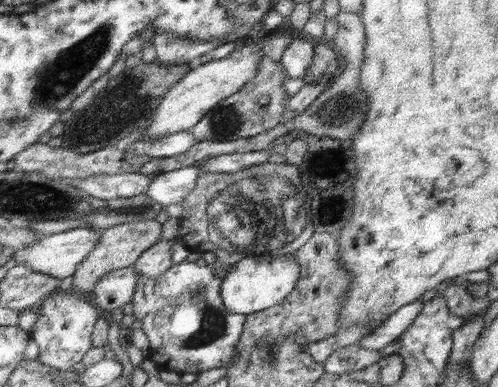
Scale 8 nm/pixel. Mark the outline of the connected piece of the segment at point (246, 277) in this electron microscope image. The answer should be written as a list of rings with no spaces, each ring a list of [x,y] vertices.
[[[278,254],[272,257],[265,255],[260,258],[243,257],[232,267],[229,267],[228,274],[222,280],[220,295],[223,304],[229,312],[245,316],[278,305],[294,291],[300,272],[300,264],[291,255]]]

